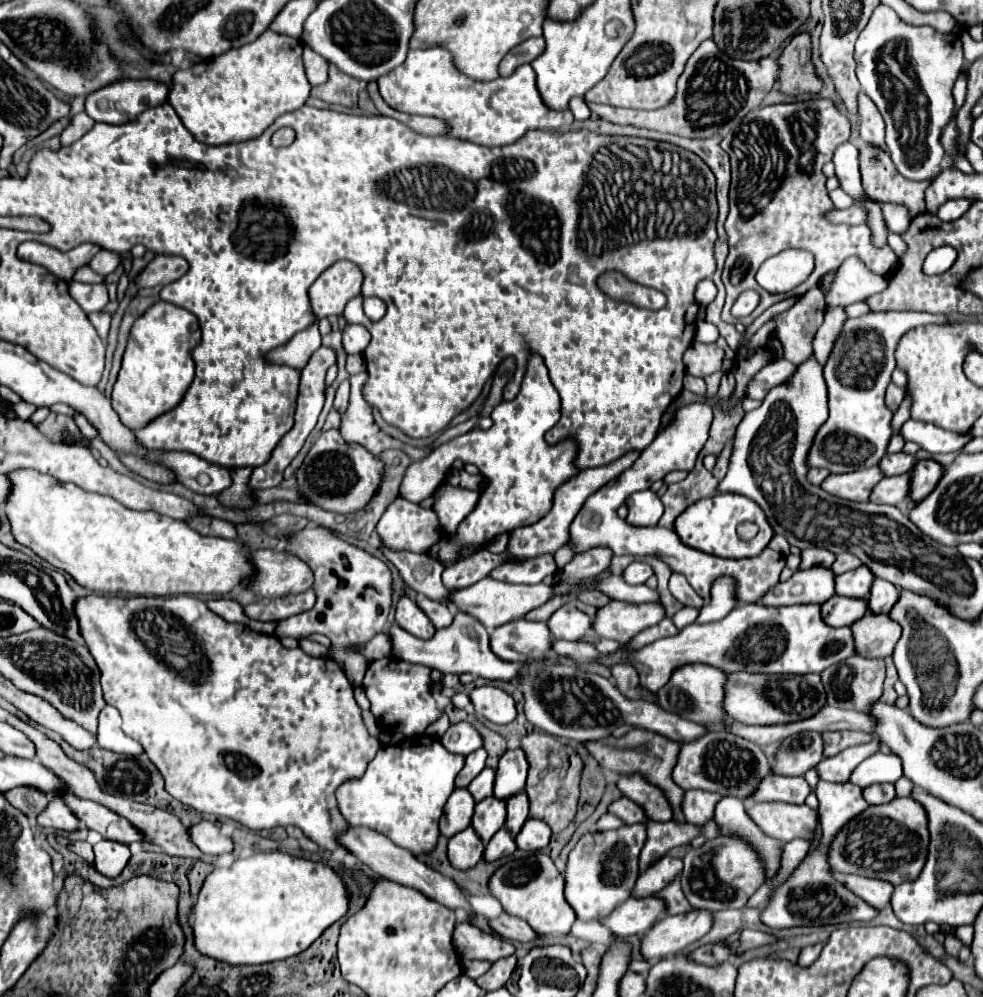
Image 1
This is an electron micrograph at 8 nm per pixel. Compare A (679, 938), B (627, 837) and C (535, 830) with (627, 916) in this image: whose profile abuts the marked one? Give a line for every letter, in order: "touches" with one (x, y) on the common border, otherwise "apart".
A: touches (651, 926)
B: touches (614, 907)
C: apart

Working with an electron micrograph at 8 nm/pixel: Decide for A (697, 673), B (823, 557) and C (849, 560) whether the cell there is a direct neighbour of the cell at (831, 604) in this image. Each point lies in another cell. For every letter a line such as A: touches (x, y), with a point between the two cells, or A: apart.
A: apart
B: apart
C: apart

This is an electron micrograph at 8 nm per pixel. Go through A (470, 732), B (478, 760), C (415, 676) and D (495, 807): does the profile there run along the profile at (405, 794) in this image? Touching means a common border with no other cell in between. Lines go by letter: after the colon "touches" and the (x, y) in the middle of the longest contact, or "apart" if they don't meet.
A: touches (449, 750)
B: touches (458, 772)
C: touches (415, 735)
D: apart

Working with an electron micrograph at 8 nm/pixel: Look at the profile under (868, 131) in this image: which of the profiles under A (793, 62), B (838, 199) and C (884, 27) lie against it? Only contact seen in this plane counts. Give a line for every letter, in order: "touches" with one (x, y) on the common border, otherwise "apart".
A: apart
B: apart
C: touches (880, 114)

